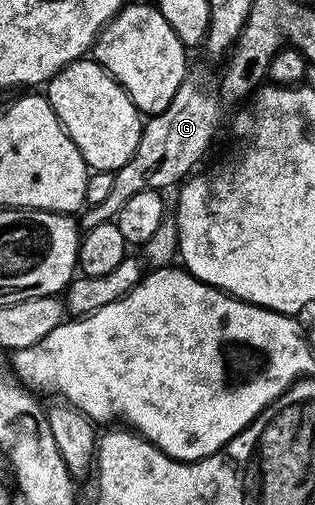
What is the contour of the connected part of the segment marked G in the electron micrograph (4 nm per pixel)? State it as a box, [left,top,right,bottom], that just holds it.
[81,71,222,229]

